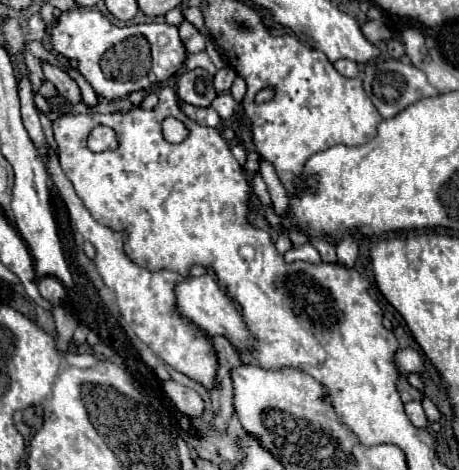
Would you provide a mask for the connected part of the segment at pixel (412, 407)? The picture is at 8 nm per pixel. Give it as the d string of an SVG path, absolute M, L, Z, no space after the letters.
M419 400L407 402L407 404L405 404L405 414L407 414L407 418L409 418L417 428L425 428L425 426L427 426L427 418L425 418L425 412L423 412Z

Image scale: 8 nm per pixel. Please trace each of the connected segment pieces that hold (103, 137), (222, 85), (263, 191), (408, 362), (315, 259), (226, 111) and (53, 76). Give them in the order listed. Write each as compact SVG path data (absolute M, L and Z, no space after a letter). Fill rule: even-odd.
M97 126L91 130L87 146L91 152L103 152L103 150L113 150L117 148L117 136L111 128L107 126Z
M219 70L215 74L215 90L223 92L227 88L231 88L231 70Z
M255 172L255 176L253 176L253 182L251 182L251 188L253 188L253 192L257 194L257 198L259 198L263 204L271 206L271 198L269 198L267 186L265 186L265 182L263 182L263 178L261 178L261 174L259 174L259 172Z
M399 348L393 356L395 366L399 368L401 374L411 374L411 372L423 372L423 362L421 356L413 348Z
M303 244L303 246L299 246L299 248L291 248L291 250L285 254L285 262L287 262L287 264L297 262L297 260L319 264L319 262L321 262L321 256L319 256L319 252L317 252L311 244Z
M219 94L215 100L213 100L213 104L211 104L215 110L217 110L217 114L223 118L223 120L227 120L233 112L235 112L235 100L231 98L231 94Z
M43 64L43 74L49 82L55 84L57 92L61 98L65 98L67 104L77 104L81 102L81 92L79 92L79 86L77 82L61 68L57 66L51 66L51 64Z

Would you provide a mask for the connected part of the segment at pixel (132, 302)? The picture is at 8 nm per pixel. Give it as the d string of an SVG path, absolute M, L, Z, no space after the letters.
M23 76L21 82L17 84L17 88L19 88L19 98L21 98L23 126L29 132L29 138L31 138L33 146L37 148L39 156L43 158L43 164L45 164L49 178L53 180L63 202L67 204L67 210L69 210L69 216L71 216L75 228L81 232L81 236L85 240L89 240L95 246L95 250L97 250L97 258L95 258L97 272L101 274L105 286L115 290L121 316L131 326L131 330L141 338L141 342L145 342L165 364L169 364L177 372L193 378L195 382L199 382L201 386L205 386L211 392L213 386L215 386L215 376L217 376L217 368L219 368L215 348L213 348L213 340L209 336L205 336L187 316L183 316L177 308L177 302L175 302L175 286L179 282L183 282L185 276L175 274L173 270L151 272L151 270L145 270L145 268L133 264L123 252L123 236L117 230L101 226L99 222L95 222L91 218L91 214L87 212L83 202L77 198L69 178L63 174L59 158L55 154L47 154L47 136L43 132L39 114L33 106L33 94L31 94L29 78Z

